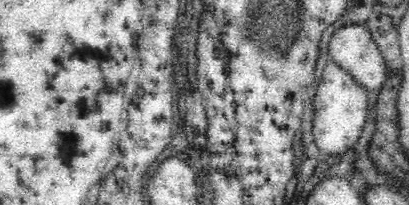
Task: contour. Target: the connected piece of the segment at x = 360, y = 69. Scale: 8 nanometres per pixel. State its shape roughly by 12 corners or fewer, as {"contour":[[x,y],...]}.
{"contour":[[368,29],[331,34],[328,59],[365,91],[388,73]]}

